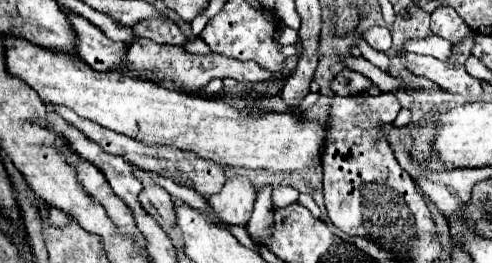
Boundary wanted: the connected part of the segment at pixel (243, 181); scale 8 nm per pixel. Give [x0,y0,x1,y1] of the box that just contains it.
[208,177,256,225]

